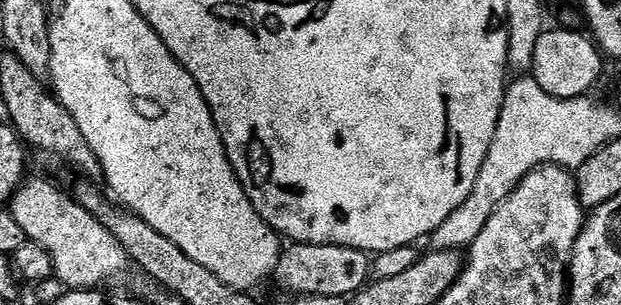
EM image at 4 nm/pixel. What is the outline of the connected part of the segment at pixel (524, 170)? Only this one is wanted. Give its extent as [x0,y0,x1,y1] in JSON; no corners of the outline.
[417,76,605,251]

